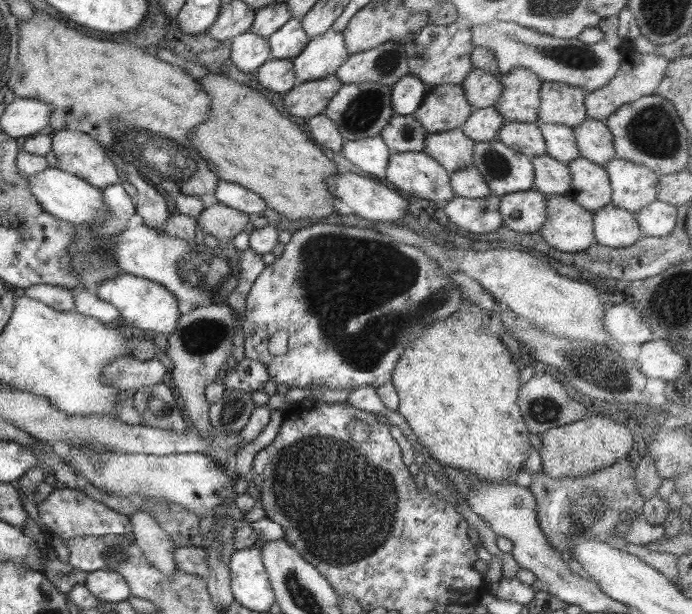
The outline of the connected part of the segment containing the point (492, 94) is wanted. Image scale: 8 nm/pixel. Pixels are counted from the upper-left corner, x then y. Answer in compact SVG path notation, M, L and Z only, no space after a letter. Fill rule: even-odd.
M474 66L462 80L465 100L474 109L493 106L501 94L501 85L488 67Z

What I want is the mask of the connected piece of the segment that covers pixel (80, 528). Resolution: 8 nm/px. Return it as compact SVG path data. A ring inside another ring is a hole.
M75 489L52 490L45 501L38 506L39 518L47 533L57 534L65 544L76 536L123 535L131 530L130 517L113 511L107 506L93 501Z

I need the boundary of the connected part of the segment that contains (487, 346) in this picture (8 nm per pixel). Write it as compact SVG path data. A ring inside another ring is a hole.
M464 301L449 316L421 329L419 338L407 342L391 371L390 383L398 396L397 412L409 425L419 444L433 460L463 469L485 482L513 482L531 448L527 430L516 405L519 379L513 362L499 336L491 334L491 314Z

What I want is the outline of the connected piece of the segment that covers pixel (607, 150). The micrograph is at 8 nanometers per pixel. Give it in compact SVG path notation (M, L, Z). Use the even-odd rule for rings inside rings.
M586 118L572 129L579 157L599 166L604 166L614 159L612 136L605 122Z

